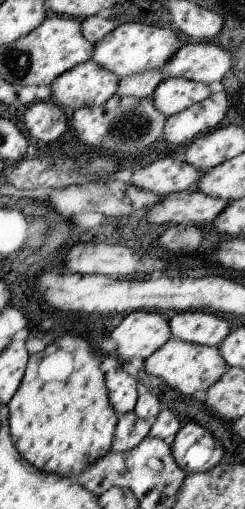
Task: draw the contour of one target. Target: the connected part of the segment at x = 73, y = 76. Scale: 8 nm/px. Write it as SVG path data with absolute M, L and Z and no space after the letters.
M88 60L62 72L62 76L56 76L50 84L50 92L58 106L78 110L104 104L110 96L118 94L118 82L120 78L112 72L98 68L92 60Z

